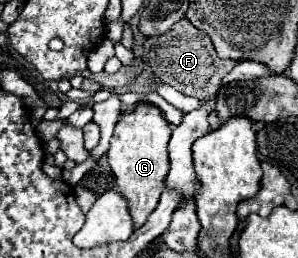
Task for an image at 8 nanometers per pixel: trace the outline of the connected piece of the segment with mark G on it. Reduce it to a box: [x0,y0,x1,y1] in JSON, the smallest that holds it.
[107,102,171,228]

